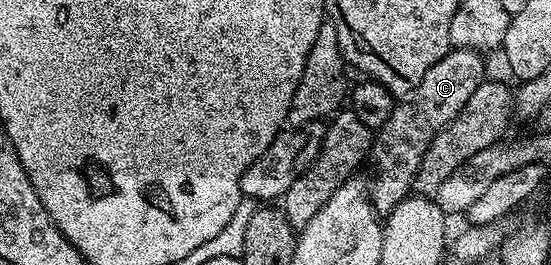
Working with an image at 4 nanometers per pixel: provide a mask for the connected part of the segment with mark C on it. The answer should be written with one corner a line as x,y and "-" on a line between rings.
452,48
418,82
418,86
409,96
397,103
390,118
375,133
370,165
376,171
376,177
370,180
370,195
377,213
387,214
398,206
413,191
418,166
430,150
430,142
439,132
448,127
448,123
460,113
462,106
470,102
470,94
486,79
484,73
485,57
474,50

